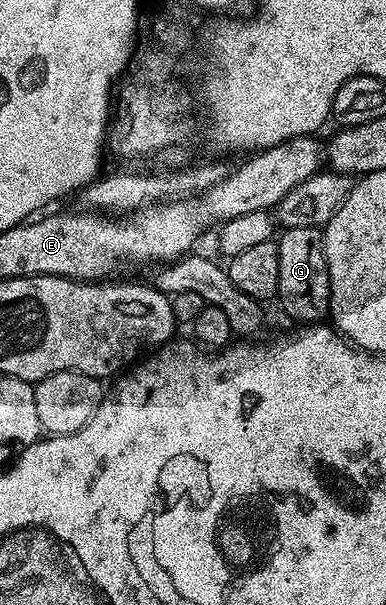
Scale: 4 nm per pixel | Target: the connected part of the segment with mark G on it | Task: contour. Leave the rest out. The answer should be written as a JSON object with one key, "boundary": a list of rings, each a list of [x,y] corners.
{"boundary":[[[314,226],[290,228],[279,235],[276,247],[278,248],[278,288],[276,289],[278,303],[280,302],[281,308],[293,318],[293,323],[319,323],[323,319],[320,317],[328,314],[330,296],[330,272],[326,264],[323,233]]]}

